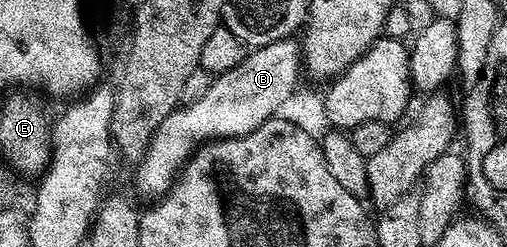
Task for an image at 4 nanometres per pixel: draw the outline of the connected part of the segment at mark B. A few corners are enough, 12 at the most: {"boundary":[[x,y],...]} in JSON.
{"boundary":[[295,38],[249,50],[158,125],[135,164],[152,197],[197,143],[236,139],[298,86]]}

